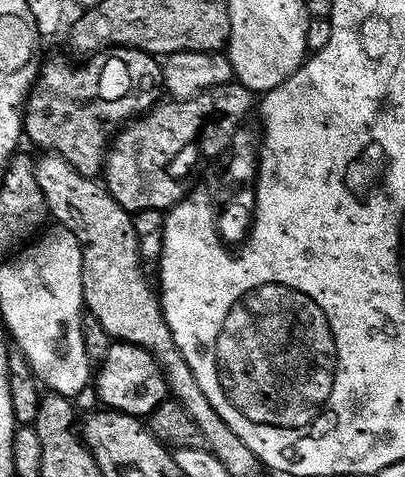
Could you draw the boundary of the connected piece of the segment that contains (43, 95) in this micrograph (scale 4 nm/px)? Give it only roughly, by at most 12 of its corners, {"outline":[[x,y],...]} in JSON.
{"outline":[[109,47],[40,66],[23,135],[90,179],[160,102],[160,60]]}

